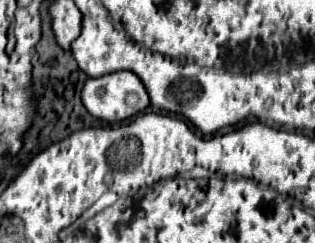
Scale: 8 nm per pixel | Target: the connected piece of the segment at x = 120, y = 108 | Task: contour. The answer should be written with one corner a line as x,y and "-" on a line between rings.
130,71
88,79
82,87
82,103
92,117
110,123
130,119
150,105
142,81

